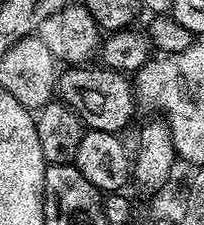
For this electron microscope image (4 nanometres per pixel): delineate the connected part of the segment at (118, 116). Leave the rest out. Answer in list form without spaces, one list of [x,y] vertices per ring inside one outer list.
[[[69,65],[58,74],[55,95],[60,102],[67,104],[86,128],[91,131],[124,132],[133,117],[135,96],[128,74],[110,71],[102,65]]]

